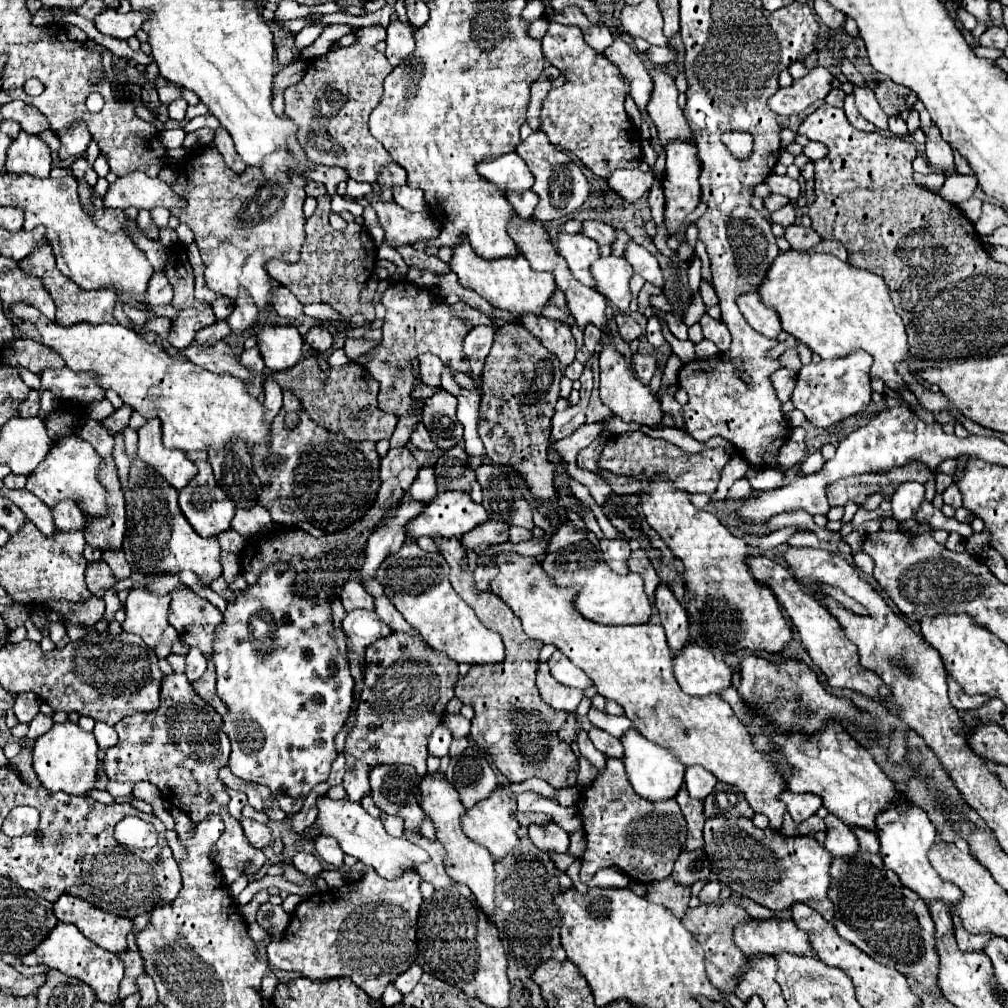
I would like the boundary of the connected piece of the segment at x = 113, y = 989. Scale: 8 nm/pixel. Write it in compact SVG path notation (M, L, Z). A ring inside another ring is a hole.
M58 922L58 926L48 934L48 938L32 954L26 954L22 958L22 964L26 964L26 966L44 964L48 968L56 968L66 976L74 976L74 978L86 982L96 992L98 1000L102 1000L106 1004L122 1004L122 1000L118 998L118 986L124 978L124 962L116 954L102 950L100 946L90 942L72 924Z

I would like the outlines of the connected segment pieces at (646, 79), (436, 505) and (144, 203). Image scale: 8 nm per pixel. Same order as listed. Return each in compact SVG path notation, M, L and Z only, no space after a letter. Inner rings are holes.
M620 38L614 40L614 44L610 48L604 50L604 56L620 70L620 74L628 80L630 84L630 96L634 98L636 106L640 108L642 124L640 126L640 134L642 139L650 138L649 124L644 119L647 113L646 107L650 102L650 94L654 90L654 80L648 74L648 68L642 64L642 60L638 58L638 54Z
M438 492L438 496L426 504L424 512L412 518L412 522L406 524L406 536L408 540L418 540L420 536L442 536L442 538L462 538L466 532L476 528L478 524L488 520L488 512L482 504L476 504L470 494L464 492Z
M132 172L110 184L104 196L104 206L120 210L128 206L134 206L138 210L152 210L162 206L172 210L184 206L184 200L174 194L172 188L160 178L150 178L146 174Z

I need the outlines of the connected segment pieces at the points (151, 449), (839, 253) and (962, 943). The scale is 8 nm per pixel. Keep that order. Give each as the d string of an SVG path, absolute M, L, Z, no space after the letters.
M158 418L148 420L138 430L138 456L150 468L154 468L170 486L178 492L196 476L196 466L180 450L166 450L162 444L162 430Z
M822 240L822 242L820 242L818 246L814 246L810 252L812 252L812 254L814 254L814 252L826 252L826 254L832 254L832 256L836 256L836 258L840 258L840 260L848 260L846 250L844 250L842 244L838 244L838 242Z
M952 912L952 920L954 920L954 932L956 932L956 942L962 950L982 950L984 944L992 938L990 934L970 934L964 930L962 922L958 920L958 916Z

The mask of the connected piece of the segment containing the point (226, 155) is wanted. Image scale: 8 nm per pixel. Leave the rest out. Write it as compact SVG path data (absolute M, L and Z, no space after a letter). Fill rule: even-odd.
M218 128L218 130L216 130L214 144L216 144L218 152L222 154L226 166L230 166L230 170L234 170L236 174L242 174L242 172L246 170L246 164L244 164L244 162L240 160L240 156L236 154L234 144L232 144L232 138L230 138L230 134L228 134L224 128Z

